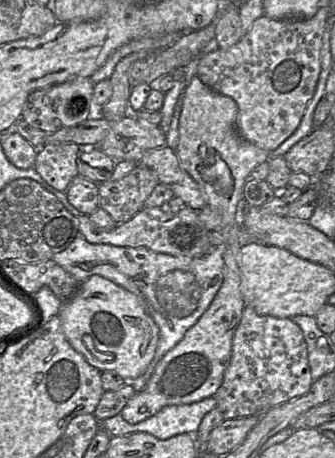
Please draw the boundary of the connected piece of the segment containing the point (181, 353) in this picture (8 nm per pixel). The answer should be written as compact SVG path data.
M225 246L225 278L221 288L199 320L187 330L181 341L157 363L145 387L141 391L135 392L122 409L120 415L128 423L137 424L168 405L191 404L212 397L221 386L224 372L229 366L232 356L233 337L245 308L240 290L239 254L241 248L240 246Z

